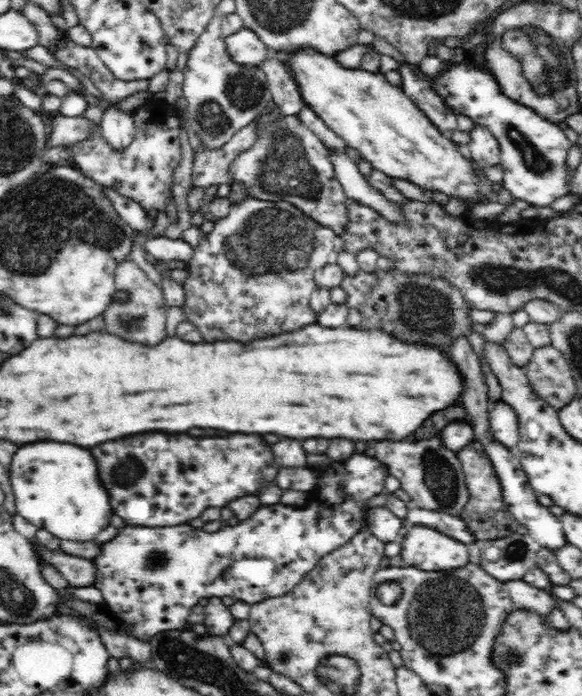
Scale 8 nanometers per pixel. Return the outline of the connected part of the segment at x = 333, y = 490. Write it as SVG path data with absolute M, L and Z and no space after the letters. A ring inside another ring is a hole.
M353 452L345 459L324 456L320 464L310 468L316 476L316 486L306 494L303 507L281 502L262 505L236 526L222 526L218 532L204 532L189 523L180 526L130 525L118 528L118 534L102 544L102 552L93 560L96 568L94 587L102 593L103 608L117 622L125 625L128 635L147 642L166 629L183 629L200 598L230 596L235 601L258 604L266 599L288 595L319 564L319 561L344 547L352 537L364 530L372 500L384 492L388 467L372 452Z

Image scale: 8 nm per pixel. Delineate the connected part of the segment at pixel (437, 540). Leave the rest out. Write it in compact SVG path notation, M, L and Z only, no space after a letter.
M426 525L409 527L399 556L405 565L426 572L454 571L470 563L468 545Z

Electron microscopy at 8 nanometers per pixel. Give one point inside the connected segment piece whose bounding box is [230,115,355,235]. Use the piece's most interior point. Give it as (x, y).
(288, 163)

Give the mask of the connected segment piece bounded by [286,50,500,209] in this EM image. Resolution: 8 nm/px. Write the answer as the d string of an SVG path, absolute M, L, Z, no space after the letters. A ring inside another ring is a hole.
M304 50L286 52L286 55L291 56L289 65L296 83L301 86L304 103L316 112L330 130L345 141L346 146L358 150L374 169L392 178L404 178L404 180L414 182L426 190L438 190L450 198L464 200L472 206L472 209L476 204L488 202L496 196L496 190L500 186L492 184L484 176L484 172L476 168L474 162L460 152L460 146L455 141L446 140L441 130L428 119L426 113L404 93L399 85L392 85L381 73L372 74L364 70L343 68L336 62L334 56L322 52Z

